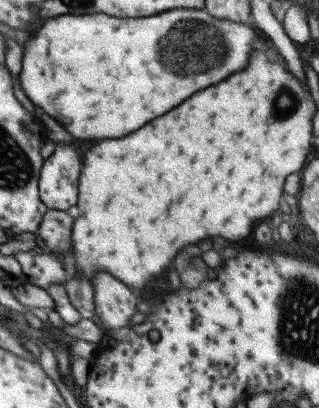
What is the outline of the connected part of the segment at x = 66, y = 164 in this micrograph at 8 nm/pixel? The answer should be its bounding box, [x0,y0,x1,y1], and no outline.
[38,144,81,212]

